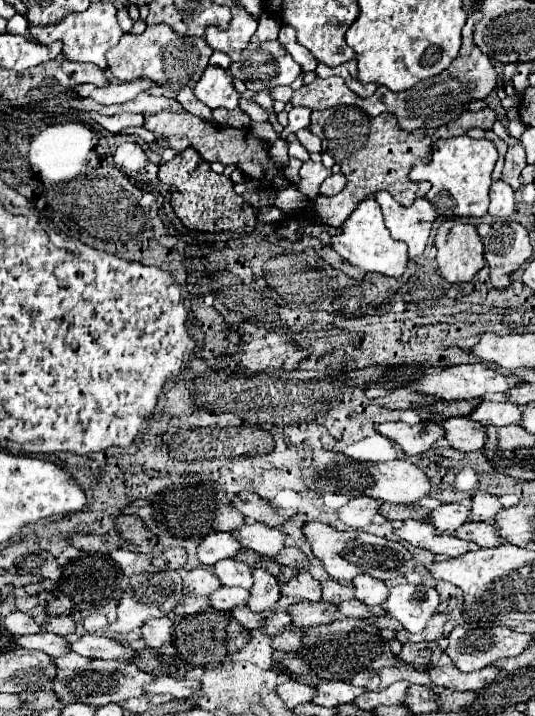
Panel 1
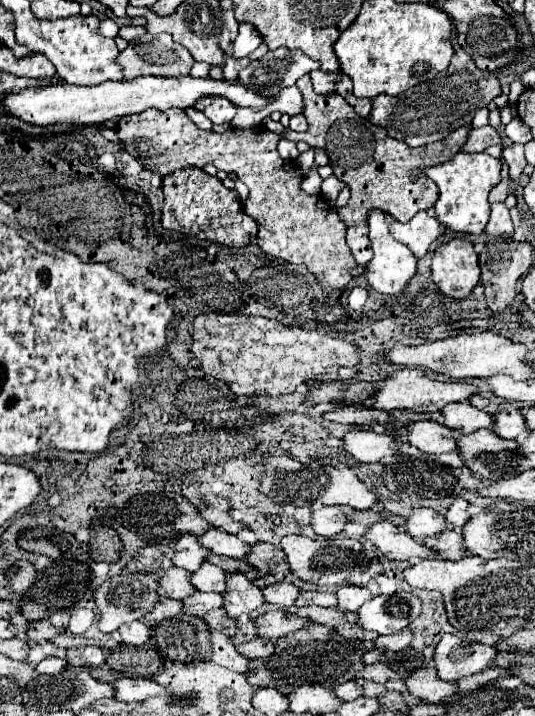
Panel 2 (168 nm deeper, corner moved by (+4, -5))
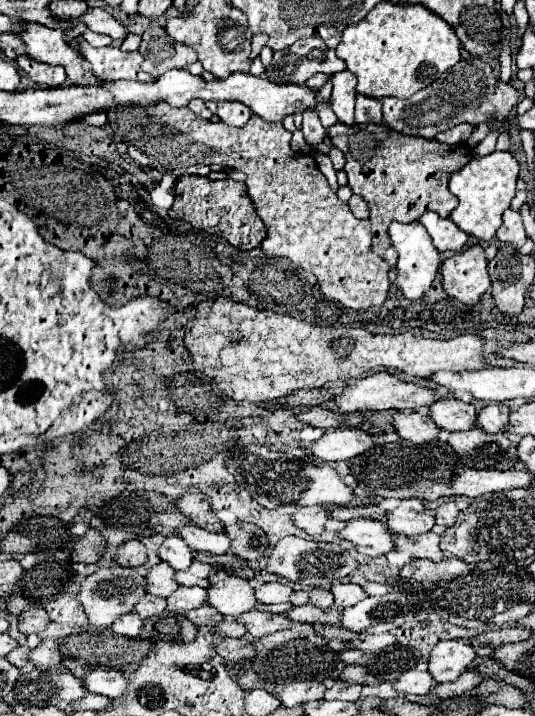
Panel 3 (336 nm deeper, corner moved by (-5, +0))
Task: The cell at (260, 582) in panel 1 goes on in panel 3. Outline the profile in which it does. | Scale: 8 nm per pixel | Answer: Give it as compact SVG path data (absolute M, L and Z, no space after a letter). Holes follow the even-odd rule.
M214 571L210 577L206 603L212 605L220 615L238 619L242 613L252 611L256 605L254 589L246 579L228 575L224 571Z

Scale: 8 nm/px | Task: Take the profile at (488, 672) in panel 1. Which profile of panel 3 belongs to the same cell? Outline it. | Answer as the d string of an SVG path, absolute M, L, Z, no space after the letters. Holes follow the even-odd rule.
M404 671L396 681L394 689L402 695L426 695L430 689L434 689L436 683L430 679L428 671Z

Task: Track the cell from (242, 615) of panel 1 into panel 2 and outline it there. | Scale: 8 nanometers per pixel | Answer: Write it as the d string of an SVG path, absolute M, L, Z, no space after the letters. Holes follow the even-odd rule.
M219 608L219 610L211 612L211 614L207 614L203 620L209 624L211 630L221 630L221 632L225 632L229 636L235 636L237 630L239 630L237 628L237 620L229 618L227 612L225 612L225 608Z

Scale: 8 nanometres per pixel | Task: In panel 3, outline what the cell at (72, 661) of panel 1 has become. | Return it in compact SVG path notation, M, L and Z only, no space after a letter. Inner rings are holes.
M42 639L42 643L38 647L34 647L30 651L30 657L28 657L36 669L40 671L48 671L52 667L58 667L62 663L62 657L60 657L60 651L58 651L58 645L52 641L52 639Z

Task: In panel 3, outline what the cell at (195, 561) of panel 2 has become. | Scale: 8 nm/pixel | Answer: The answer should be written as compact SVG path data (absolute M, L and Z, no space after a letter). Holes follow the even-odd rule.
M178 535L166 537L156 553L162 561L166 561L174 569L186 569L192 563L192 551Z

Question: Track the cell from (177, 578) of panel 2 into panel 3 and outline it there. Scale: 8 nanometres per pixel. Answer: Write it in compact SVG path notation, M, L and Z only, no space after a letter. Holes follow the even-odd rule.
M158 563L152 565L146 571L146 583L144 583L144 591L150 595L158 595L158 597L166 597L172 591L176 591L178 583L174 581L174 569L168 563Z

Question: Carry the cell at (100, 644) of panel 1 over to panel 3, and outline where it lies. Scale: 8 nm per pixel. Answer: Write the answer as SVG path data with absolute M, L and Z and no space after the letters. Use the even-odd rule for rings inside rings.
M28 645L16 647L16 649L12 649L12 651L6 655L6 659L8 659L8 663L12 663L14 667L24 667L24 665L28 663L28 653L30 653L30 647L28 647Z

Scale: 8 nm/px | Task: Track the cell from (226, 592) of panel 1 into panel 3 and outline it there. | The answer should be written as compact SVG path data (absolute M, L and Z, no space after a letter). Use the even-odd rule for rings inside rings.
M178 587L172 595L166 597L166 611L184 613L206 603L206 589L202 587Z

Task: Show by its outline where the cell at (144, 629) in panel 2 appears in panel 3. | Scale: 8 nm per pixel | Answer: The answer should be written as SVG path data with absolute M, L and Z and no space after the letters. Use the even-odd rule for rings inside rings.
M134 613L120 615L120 619L116 619L116 623L112 623L112 631L116 635L124 635L124 637L138 637L140 629L142 629L142 619Z

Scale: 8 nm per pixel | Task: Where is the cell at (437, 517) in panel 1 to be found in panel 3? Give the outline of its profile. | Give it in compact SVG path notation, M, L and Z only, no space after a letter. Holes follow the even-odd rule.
M402 499L396 509L386 513L386 523L384 525L388 527L388 531L392 531L396 535L422 535L422 533L426 533L434 527L434 517L424 509L420 499Z

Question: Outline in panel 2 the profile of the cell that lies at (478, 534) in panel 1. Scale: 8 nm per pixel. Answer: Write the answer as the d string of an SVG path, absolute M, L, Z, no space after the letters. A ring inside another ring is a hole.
M443 530L435 536L423 538L423 544L437 550L439 556L445 560L461 560L467 556L467 550L463 548L463 534L455 530Z

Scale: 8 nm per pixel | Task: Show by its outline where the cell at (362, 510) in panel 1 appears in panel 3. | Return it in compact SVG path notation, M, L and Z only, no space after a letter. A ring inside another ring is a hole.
M314 505L314 507L298 507L298 511L292 515L292 523L306 531L308 535L318 535L322 533L324 529L324 523L330 519L330 513L320 507L320 505Z

